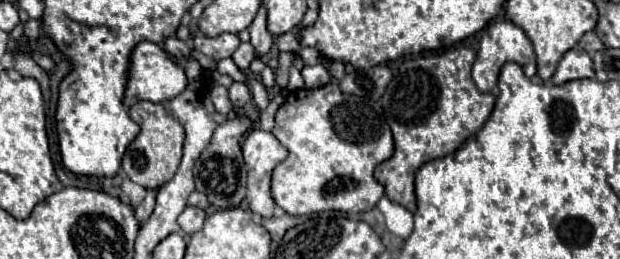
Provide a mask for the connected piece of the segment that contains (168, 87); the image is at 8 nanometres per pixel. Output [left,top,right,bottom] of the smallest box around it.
[124,41,186,107]

